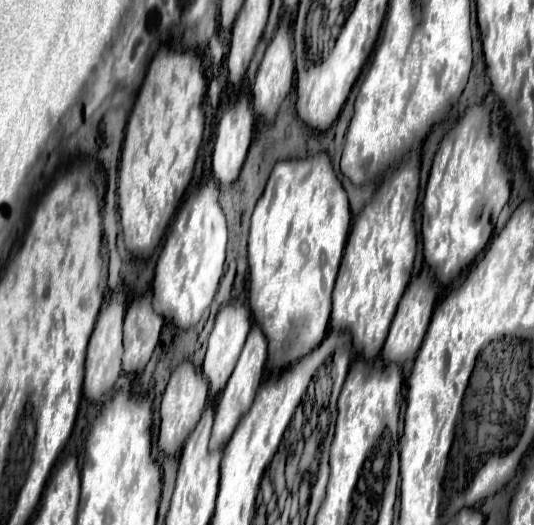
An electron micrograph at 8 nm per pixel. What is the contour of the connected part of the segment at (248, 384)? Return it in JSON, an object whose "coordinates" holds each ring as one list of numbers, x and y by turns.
{"coordinates":[[253,322,251,330,249,330,249,336,245,340,243,352,241,352,241,356,239,356,239,360,233,368,233,374,227,380,223,392,219,394,217,408,215,408,215,424,213,424,213,432,211,432,211,448,225,446,229,436,233,434,233,428,237,426,237,420,249,410,249,406,255,398,255,392,257,392,257,388,263,380,265,360,267,360,267,340,265,340,265,334,261,332,261,328,257,328,257,322]]}

